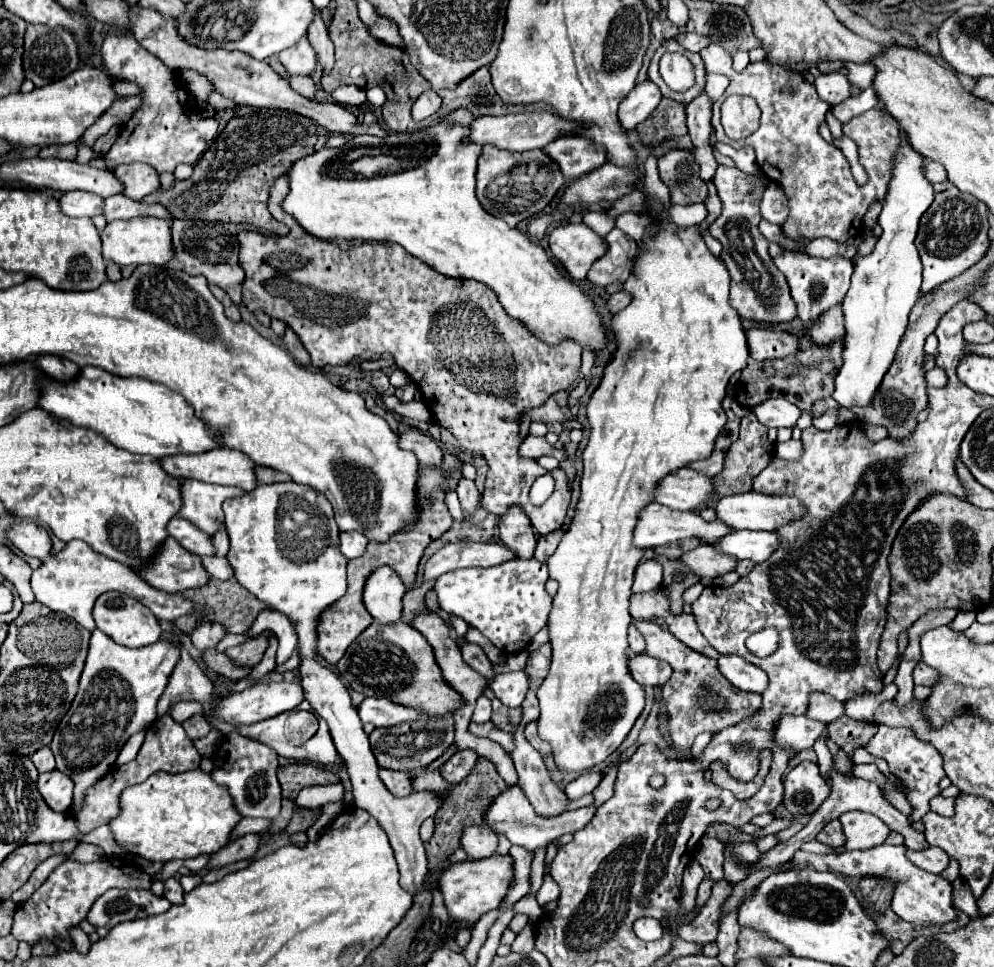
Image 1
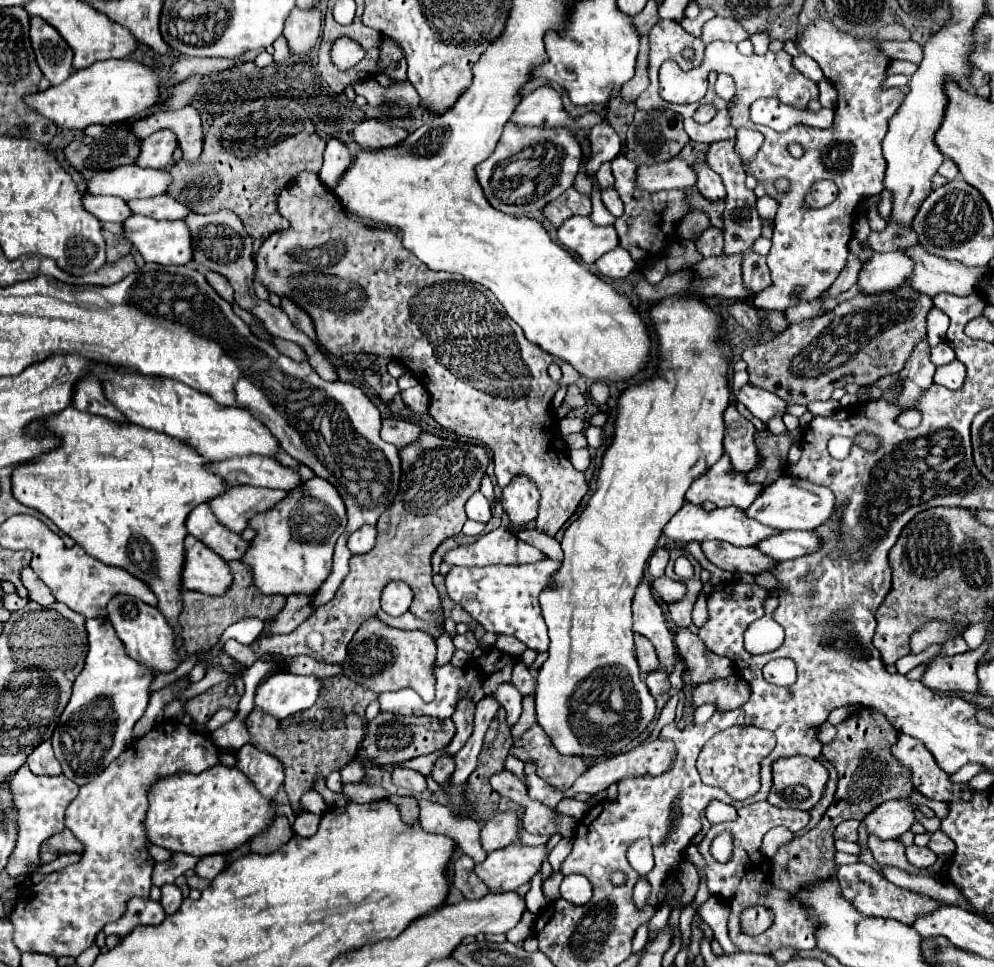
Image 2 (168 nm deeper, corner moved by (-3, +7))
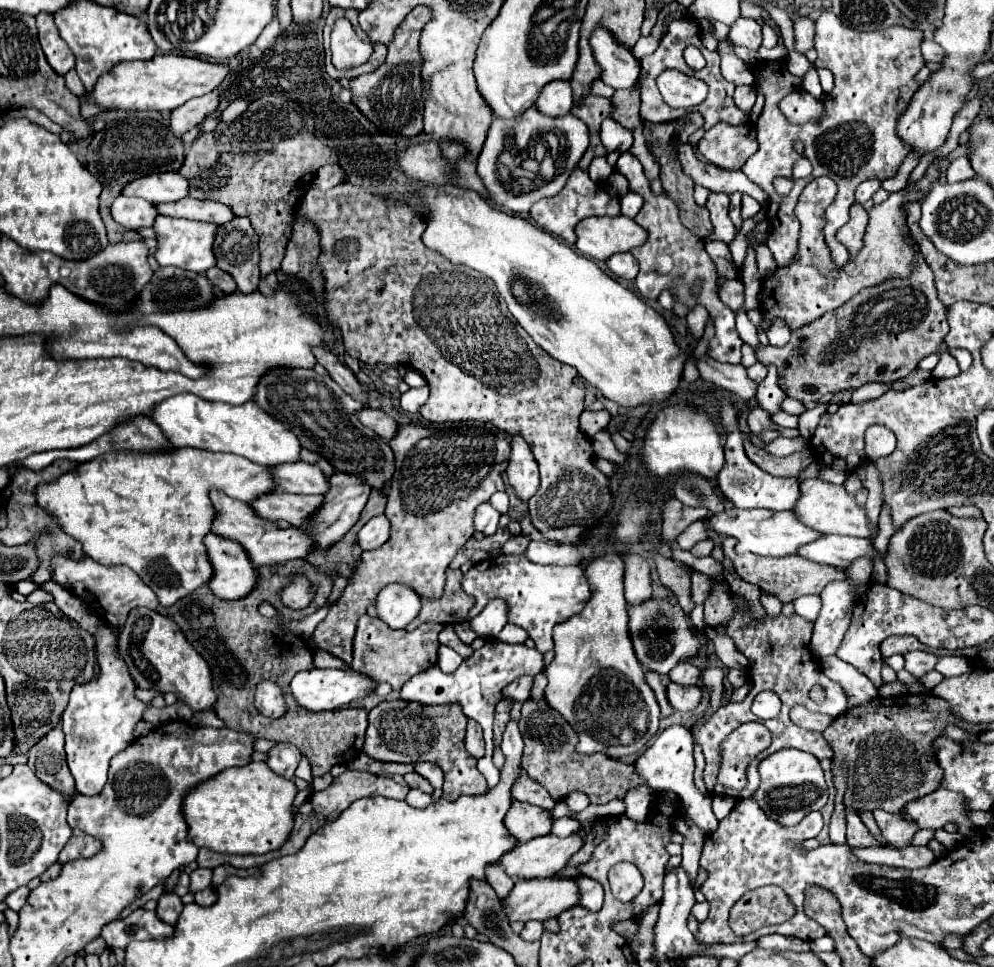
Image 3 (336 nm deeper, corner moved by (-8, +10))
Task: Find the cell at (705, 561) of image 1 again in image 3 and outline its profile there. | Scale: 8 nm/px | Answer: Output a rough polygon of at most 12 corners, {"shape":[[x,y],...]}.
{"shape":[[724,556],[736,574],[782,602],[820,590],[844,572],[802,556]]}

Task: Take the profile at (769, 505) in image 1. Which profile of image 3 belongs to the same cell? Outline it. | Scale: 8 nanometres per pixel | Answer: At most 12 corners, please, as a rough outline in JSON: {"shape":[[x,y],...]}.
{"shape":[[800,482],[792,512],[820,534],[866,538],[864,508],[842,486]]}

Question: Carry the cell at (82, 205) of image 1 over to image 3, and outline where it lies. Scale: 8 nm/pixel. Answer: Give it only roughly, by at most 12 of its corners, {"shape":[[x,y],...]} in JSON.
{"shape":[[118,196],[110,214],[124,228],[152,226],[148,200]]}

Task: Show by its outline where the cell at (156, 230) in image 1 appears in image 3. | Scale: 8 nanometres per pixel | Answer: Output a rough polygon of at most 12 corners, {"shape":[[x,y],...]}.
{"shape":[[158,216],[160,266],[204,274],[216,224]]}

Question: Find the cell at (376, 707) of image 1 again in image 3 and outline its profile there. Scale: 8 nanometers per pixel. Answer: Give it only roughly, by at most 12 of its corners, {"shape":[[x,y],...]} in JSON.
{"shape":[[486,640],[456,672],[410,678],[400,700],[460,704],[484,728],[477,769],[494,788],[494,708],[522,674],[544,670],[542,652]]}

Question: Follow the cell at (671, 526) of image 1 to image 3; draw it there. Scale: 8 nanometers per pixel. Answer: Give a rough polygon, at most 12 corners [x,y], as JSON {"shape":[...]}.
{"shape":[[728,508],[708,528],[735,551],[786,556],[820,536],[792,512]]}

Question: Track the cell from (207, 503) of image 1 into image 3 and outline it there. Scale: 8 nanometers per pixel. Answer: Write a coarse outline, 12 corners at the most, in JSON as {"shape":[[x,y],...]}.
{"shape":[[268,492],[250,502],[270,522],[300,526],[320,496]]}

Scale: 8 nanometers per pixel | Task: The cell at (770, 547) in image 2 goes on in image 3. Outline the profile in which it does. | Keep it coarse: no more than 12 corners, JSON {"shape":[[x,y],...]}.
{"shape":[[826,534],[798,554],[812,562],[848,568],[858,556],[876,560],[864,538]]}

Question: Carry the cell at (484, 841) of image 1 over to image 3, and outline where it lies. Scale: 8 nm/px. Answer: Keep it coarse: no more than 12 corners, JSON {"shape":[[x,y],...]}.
{"shape":[[512,802],[504,826],[520,842],[550,834],[552,816]]}

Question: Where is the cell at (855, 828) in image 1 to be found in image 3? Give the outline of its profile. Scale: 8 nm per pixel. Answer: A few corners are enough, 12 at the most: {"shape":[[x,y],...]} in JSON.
{"shape":[[938,788],[898,814],[918,828],[956,822],[964,838],[974,826],[960,794]]}

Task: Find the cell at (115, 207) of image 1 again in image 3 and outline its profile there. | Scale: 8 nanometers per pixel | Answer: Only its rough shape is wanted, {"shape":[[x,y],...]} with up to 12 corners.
{"shape":[[214,200],[158,204],[158,214],[226,224],[232,210]]}

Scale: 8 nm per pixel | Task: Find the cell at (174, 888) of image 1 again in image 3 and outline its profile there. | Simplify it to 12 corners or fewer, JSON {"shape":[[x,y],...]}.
{"shape":[[164,892],[160,896],[158,918],[174,926],[182,900],[176,892]]}

